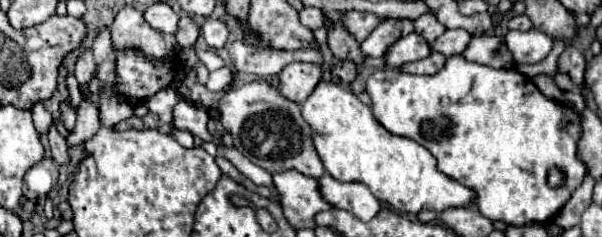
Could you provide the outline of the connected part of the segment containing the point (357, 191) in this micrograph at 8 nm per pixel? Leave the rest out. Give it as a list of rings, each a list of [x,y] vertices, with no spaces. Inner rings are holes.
[[[325,173],[319,183],[327,203],[337,209],[351,211],[361,221],[373,219],[373,215],[377,215],[377,211],[381,209],[381,203],[371,195],[369,187],[365,187],[363,183],[341,183],[329,173]]]

